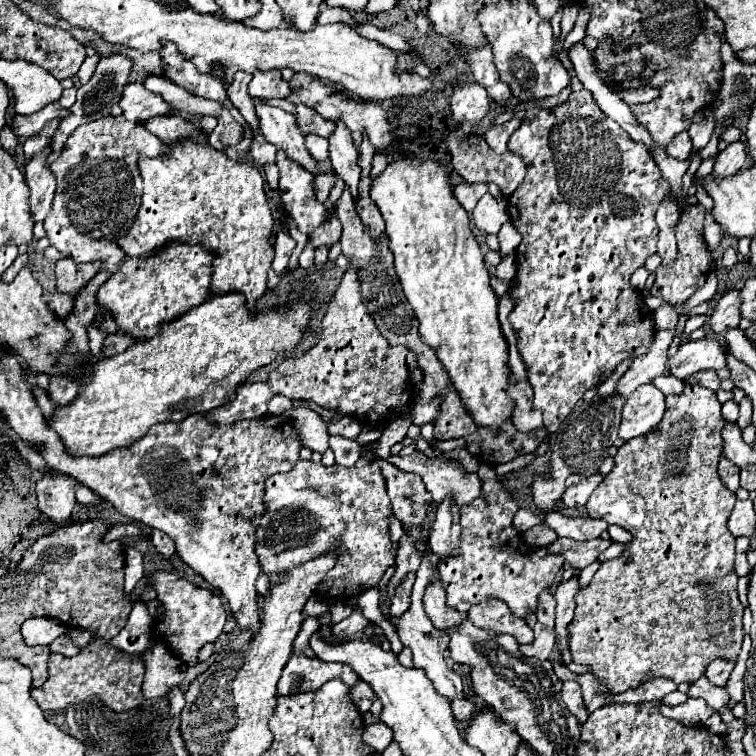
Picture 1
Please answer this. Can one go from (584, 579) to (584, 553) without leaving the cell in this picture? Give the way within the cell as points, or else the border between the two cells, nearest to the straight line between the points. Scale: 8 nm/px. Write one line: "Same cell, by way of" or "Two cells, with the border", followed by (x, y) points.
Two cells, with the border (578, 571), (585, 569), (586, 567), (588, 567), (588, 565), (591, 565), (592, 563), (594, 563), (594, 561), (598, 560)

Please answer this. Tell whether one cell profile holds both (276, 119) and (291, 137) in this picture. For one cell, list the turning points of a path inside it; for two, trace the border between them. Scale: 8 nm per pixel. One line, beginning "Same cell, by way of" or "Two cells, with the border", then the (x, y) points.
Same cell, by way of (283, 128)

